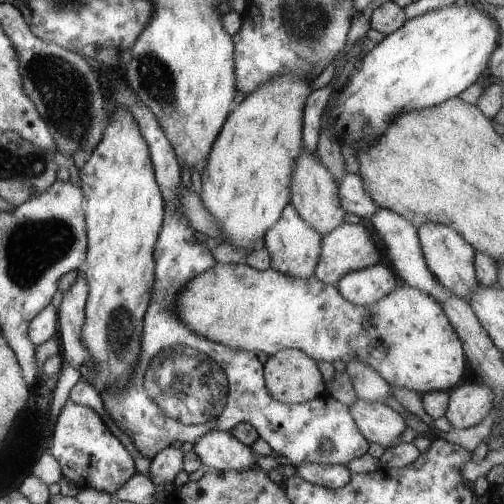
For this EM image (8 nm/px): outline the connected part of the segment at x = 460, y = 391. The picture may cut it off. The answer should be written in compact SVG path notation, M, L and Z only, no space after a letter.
M482 381L458 385L448 393L449 403L443 416L452 425L452 430L480 424L493 408L492 391Z

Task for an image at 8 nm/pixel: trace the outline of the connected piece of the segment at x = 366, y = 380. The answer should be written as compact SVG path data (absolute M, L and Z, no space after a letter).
M350 359L346 363L345 370L352 379L358 398L365 401L383 402L386 397L394 397L391 386L384 377L360 359Z

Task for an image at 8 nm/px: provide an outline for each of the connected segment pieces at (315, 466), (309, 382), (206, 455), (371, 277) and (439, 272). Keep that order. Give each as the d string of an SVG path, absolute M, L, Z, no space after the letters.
M301 462L294 468L306 482L331 489L344 486L351 479L351 472L346 465Z
M282 349L269 356L263 364L263 375L268 394L287 405L304 404L326 392L318 362L298 349Z
M207 432L197 439L193 451L205 468L223 471L252 471L259 468L252 448L242 444L231 432Z
M378 263L344 275L336 284L340 294L356 306L370 306L400 286L393 268Z
M424 223L417 228L417 235L432 278L450 293L468 301L478 283L474 268L475 250L472 246L460 233L440 223Z

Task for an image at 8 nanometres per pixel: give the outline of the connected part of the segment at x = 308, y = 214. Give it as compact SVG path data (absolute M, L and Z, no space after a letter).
M302 150L293 166L291 175L290 204L315 231L321 234L322 240L324 236L336 230L336 227L346 223L347 212L340 202L339 186L317 154L314 155L311 151Z

